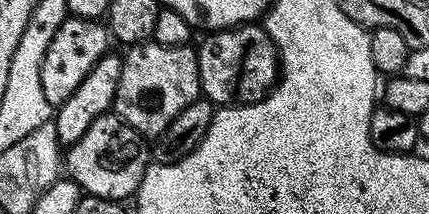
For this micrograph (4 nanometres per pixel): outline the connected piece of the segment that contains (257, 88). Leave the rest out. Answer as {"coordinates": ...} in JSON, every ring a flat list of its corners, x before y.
{"coordinates":[[258,23,235,25,232,29,215,29,205,34,199,45,198,70,201,96,216,107,251,105,266,98,278,84,280,58,274,41]]}

